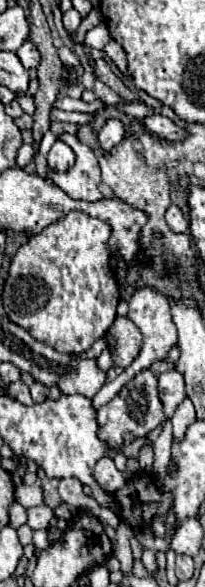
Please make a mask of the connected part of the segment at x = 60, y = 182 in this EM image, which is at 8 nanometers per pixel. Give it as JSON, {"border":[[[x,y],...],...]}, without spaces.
{"border":[[[63,134],[61,136],[65,144],[69,144],[77,156],[75,166],[65,172],[51,172],[49,176],[51,180],[71,198],[75,200],[87,200],[87,202],[95,202],[95,200],[103,200],[103,194],[99,190],[101,184],[101,170],[99,170],[99,162],[93,154],[93,148],[89,148],[87,144],[83,144],[77,136],[71,134]]]}

